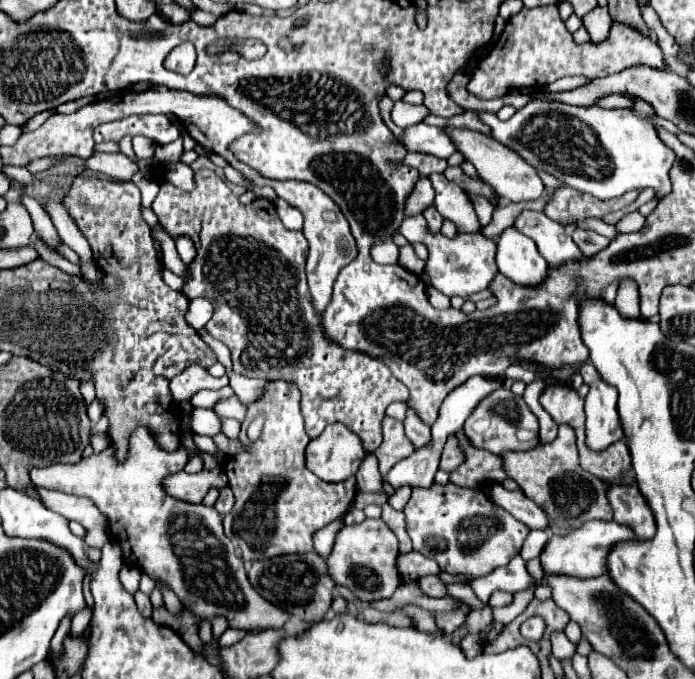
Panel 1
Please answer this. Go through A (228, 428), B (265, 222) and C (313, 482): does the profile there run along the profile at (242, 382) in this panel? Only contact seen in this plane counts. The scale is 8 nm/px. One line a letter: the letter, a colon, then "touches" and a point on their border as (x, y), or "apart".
A: apart
B: touches (246, 375)
C: touches (260, 394)

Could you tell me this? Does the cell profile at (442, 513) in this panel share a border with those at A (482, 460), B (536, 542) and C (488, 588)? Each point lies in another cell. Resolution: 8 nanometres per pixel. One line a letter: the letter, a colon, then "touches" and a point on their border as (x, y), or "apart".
A: touches (465, 486)
B: touches (524, 541)
C: touches (494, 569)

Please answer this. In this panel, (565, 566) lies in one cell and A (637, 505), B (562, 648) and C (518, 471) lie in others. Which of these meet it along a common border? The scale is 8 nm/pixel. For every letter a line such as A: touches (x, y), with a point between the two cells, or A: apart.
A: touches (628, 526)
B: apart
C: touches (580, 526)

